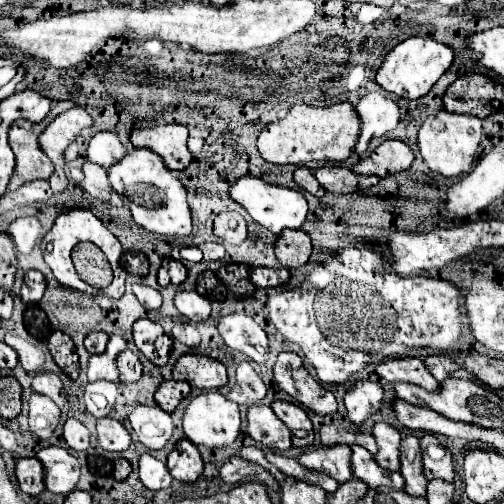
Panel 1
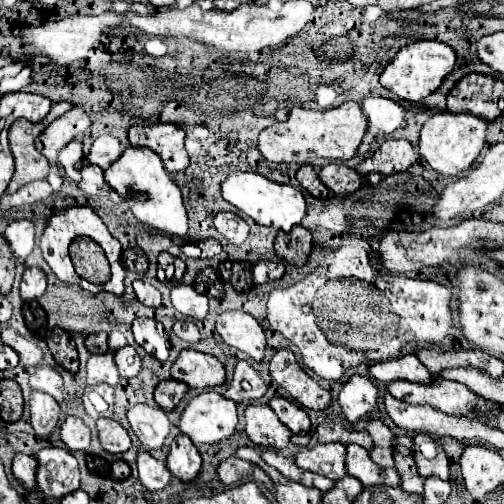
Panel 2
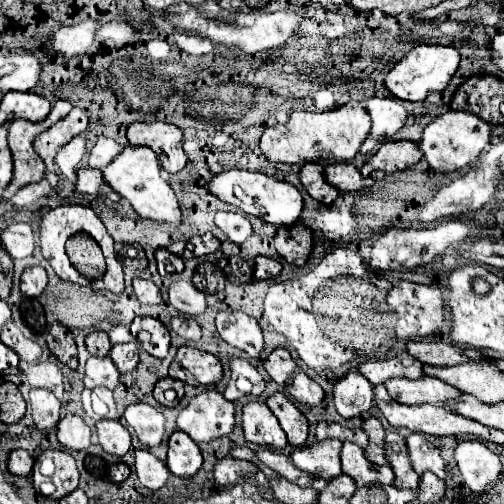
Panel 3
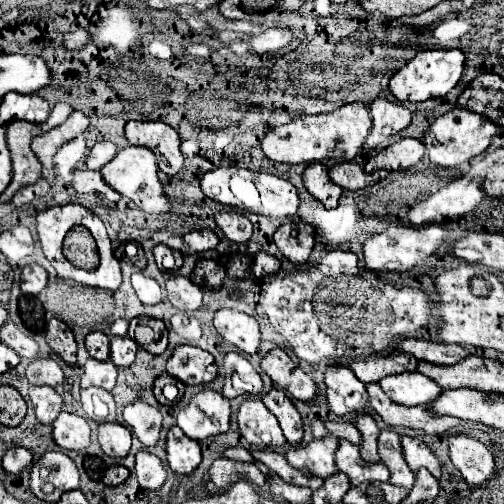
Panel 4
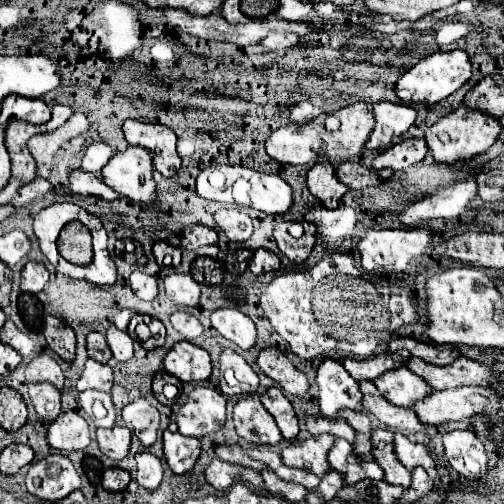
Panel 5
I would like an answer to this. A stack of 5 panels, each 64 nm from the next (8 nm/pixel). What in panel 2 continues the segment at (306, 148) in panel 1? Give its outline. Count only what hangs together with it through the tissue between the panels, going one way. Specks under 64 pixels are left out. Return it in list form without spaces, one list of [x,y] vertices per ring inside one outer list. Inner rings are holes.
[[[344,102],[338,108],[316,112],[294,108],[286,122],[274,122],[260,134],[258,148],[268,162],[284,162],[284,164],[306,164],[312,158],[326,158],[336,162],[346,162],[354,158],[364,132],[368,128],[368,120],[358,102]]]

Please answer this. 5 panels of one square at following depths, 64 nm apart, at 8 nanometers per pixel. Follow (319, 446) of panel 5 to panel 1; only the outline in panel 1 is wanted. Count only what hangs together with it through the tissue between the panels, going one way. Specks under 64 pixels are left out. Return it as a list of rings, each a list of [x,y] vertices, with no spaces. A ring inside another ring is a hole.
[[[344,444],[320,446],[300,454],[298,462],[308,470],[316,470],[332,476],[338,484],[342,484],[344,480],[352,478],[352,468],[348,464],[350,454],[352,454],[350,446],[344,446]]]

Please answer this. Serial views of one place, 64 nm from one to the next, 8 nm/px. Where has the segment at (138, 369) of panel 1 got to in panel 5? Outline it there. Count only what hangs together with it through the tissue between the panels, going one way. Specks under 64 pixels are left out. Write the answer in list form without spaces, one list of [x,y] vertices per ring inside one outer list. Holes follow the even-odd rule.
[[[110,324],[106,330],[106,342],[108,342],[108,346],[118,362],[126,362],[132,358],[134,340],[130,338],[130,334],[126,330],[120,330],[114,324]]]

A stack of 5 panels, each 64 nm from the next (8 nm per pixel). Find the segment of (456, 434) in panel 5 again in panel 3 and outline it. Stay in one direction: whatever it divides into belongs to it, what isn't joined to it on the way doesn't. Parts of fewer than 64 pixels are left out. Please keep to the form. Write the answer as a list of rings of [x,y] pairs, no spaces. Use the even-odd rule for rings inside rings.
[[[478,440],[458,442],[454,448],[454,460],[472,492],[482,492],[502,472],[500,458]]]

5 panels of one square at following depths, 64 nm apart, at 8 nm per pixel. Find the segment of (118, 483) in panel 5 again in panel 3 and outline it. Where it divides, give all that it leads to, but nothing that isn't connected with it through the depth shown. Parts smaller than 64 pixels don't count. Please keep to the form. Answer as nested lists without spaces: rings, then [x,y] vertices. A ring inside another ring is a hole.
[[[124,462],[112,464],[110,470],[108,470],[108,480],[110,482],[124,482],[128,476],[130,476],[130,468]]]

